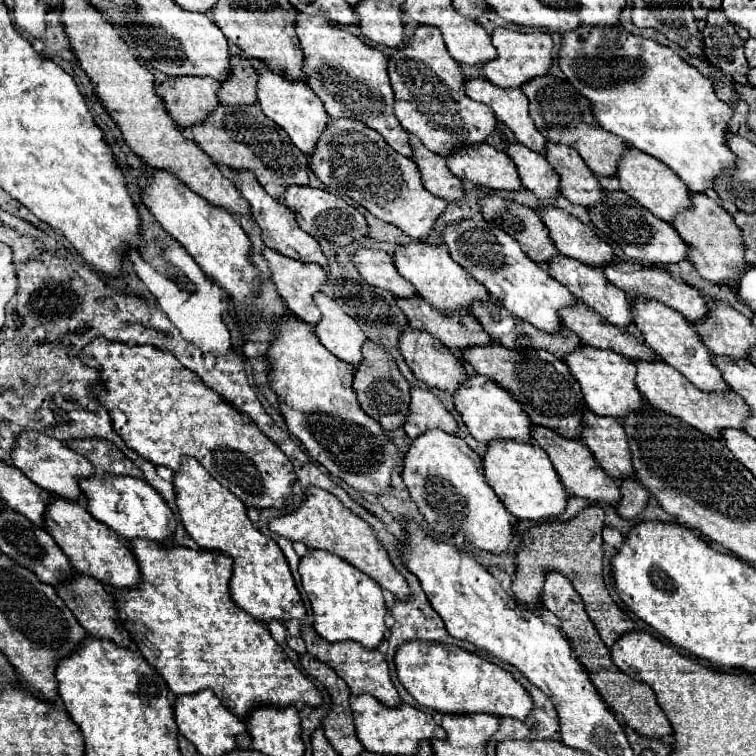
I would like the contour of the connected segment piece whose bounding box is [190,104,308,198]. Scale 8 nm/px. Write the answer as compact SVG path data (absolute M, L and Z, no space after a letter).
M258 104L252 106L222 106L210 112L210 118L190 126L192 140L214 160L230 166L232 170L252 170L260 186L272 196L280 198L292 186L308 184L308 158L290 144L290 138L274 120L270 120Z

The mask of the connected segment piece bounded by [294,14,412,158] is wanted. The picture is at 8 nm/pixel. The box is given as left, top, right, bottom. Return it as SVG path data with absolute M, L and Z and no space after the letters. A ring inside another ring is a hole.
M298 14L294 18L296 34L304 52L304 76L306 84L318 94L330 118L354 118L380 132L388 146L404 156L412 156L412 148L408 144L408 134L400 126L394 116L394 92L388 80L388 58L364 44L358 36L348 30L336 28L324 16L306 16Z

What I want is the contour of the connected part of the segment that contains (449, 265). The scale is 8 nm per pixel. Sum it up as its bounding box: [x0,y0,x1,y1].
[392,242,488,312]

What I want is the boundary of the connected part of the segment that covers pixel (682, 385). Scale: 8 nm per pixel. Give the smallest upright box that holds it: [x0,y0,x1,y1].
[632,358,750,438]

